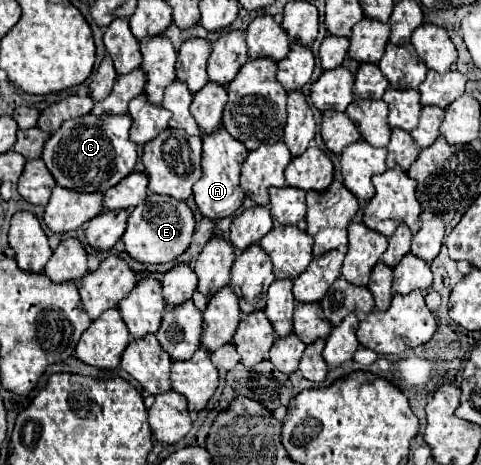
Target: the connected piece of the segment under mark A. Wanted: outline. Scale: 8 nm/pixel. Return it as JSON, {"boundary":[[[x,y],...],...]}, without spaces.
{"boundary":[[[220,127],[210,135],[202,135],[202,177],[194,183],[194,199],[204,217],[222,219],[232,215],[244,199],[244,191],[240,189],[240,165],[248,157],[248,149],[244,143],[232,139],[232,135]]]}

